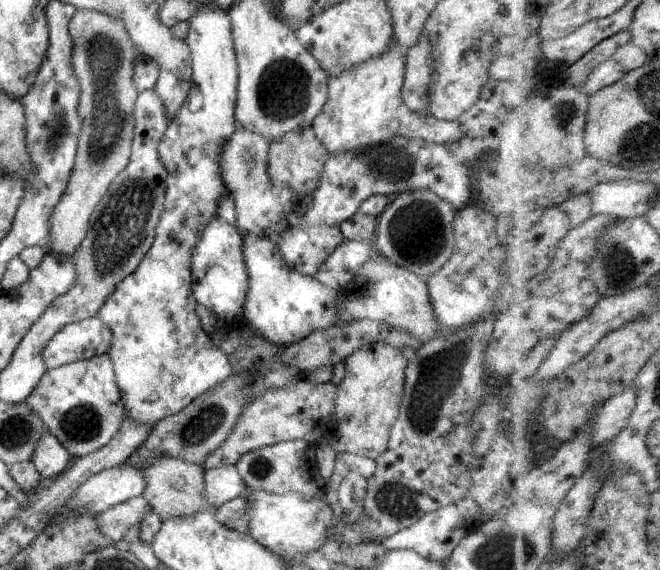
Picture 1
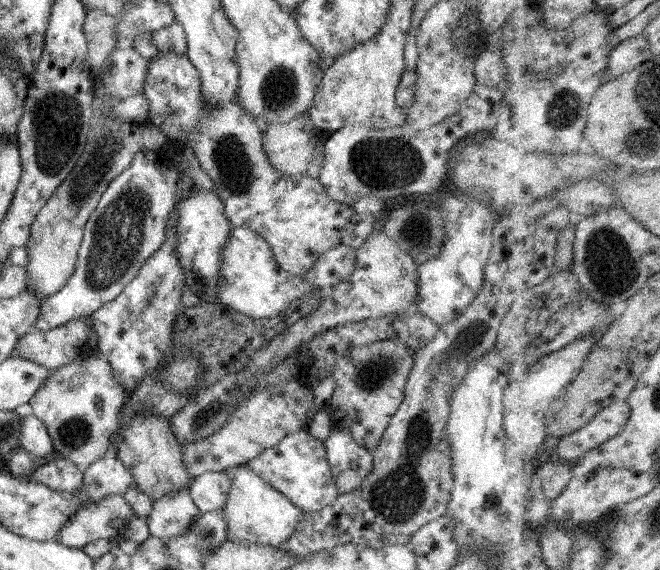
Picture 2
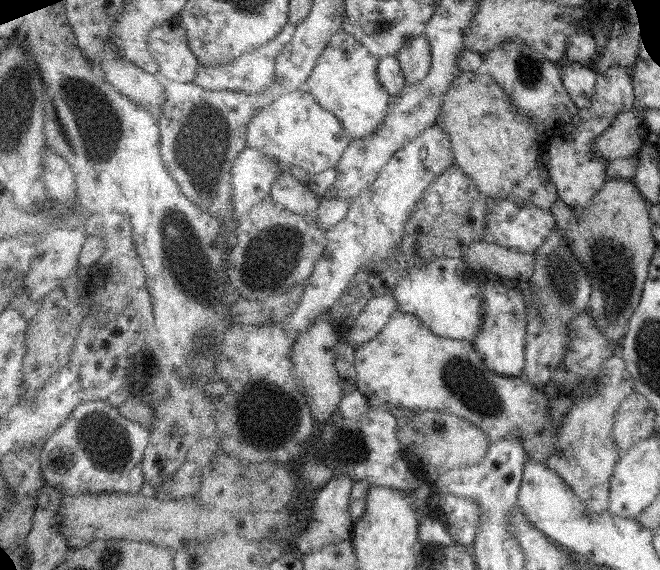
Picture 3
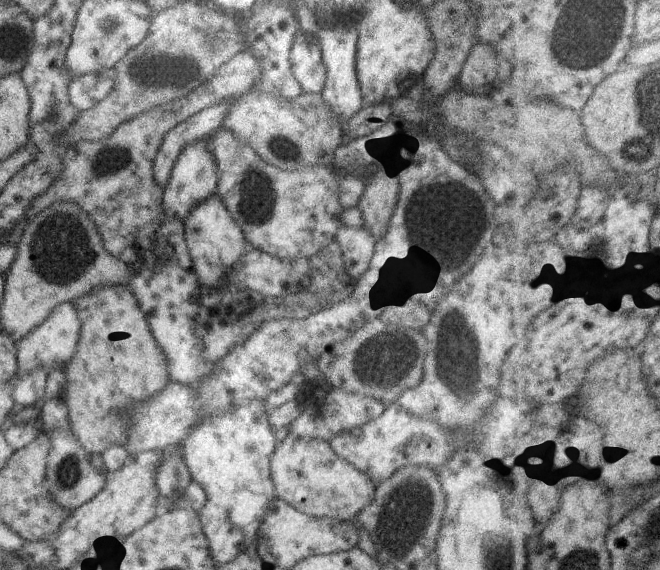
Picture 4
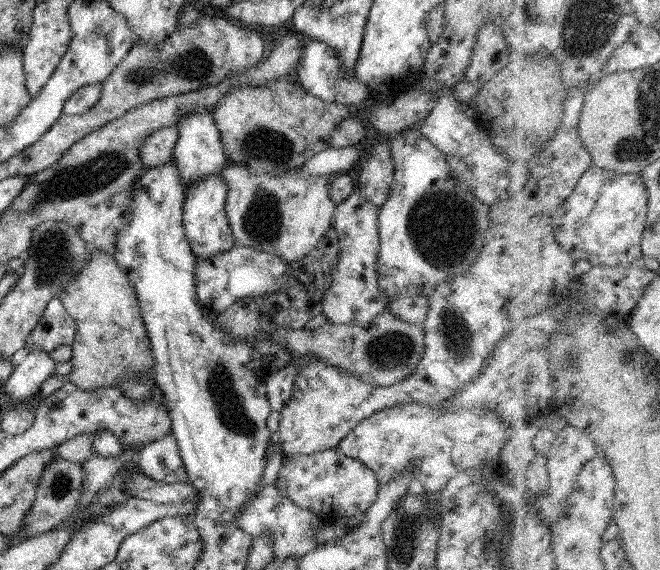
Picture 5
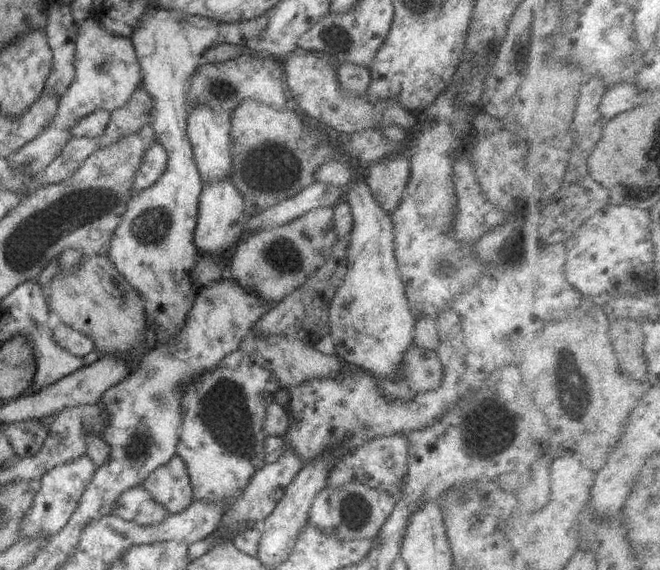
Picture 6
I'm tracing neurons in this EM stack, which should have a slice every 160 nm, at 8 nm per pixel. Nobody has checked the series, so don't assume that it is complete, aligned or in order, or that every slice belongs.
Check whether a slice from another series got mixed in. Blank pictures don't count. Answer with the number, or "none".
none

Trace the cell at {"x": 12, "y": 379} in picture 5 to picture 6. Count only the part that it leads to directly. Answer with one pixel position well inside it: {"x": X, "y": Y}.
{"x": 24, "y": 312}

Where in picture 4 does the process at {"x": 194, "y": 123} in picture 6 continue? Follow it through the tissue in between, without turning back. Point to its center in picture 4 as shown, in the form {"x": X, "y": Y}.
{"x": 195, "y": 176}

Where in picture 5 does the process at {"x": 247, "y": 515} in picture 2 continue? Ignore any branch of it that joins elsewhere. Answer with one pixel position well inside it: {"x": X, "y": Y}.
{"x": 218, "y": 408}

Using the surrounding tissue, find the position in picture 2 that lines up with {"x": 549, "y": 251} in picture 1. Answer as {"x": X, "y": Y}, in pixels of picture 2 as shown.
{"x": 549, "y": 251}

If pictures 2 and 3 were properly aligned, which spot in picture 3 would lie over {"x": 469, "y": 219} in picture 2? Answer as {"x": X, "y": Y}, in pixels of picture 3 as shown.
{"x": 242, "y": 427}

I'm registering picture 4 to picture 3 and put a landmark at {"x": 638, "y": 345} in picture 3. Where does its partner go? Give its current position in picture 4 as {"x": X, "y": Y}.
{"x": 70, "y": 150}

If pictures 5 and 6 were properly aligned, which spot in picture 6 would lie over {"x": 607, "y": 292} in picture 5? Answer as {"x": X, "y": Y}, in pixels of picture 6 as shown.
{"x": 616, "y": 330}

